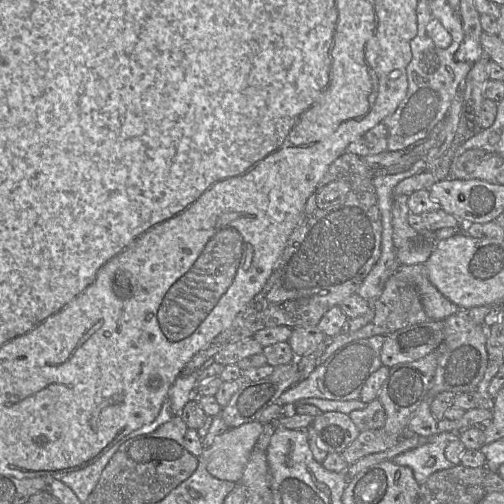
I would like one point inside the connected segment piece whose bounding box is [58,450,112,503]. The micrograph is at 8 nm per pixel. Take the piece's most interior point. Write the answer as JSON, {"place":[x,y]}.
{"place":[82,482]}

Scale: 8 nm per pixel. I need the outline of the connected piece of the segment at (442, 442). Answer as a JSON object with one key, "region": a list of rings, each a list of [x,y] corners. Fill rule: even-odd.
{"region":[[[443,432],[432,437],[429,443],[404,452],[392,461],[397,465],[411,468],[419,485],[424,484],[435,471],[448,469],[454,465],[445,457],[445,447],[450,440],[458,436]]]}

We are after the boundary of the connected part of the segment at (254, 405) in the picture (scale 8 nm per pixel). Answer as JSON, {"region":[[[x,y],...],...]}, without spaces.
{"region":[[[296,361],[274,367],[266,378],[240,382],[238,391],[229,404],[222,408],[220,417],[229,428],[258,421],[271,405],[278,404],[283,393],[300,382]]]}

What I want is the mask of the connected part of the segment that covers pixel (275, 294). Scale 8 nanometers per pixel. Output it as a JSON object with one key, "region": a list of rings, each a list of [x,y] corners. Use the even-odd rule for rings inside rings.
{"region":[[[348,151],[330,165],[315,190],[308,197],[300,222],[291,233],[280,259],[263,288],[236,316],[230,327],[217,335],[192,357],[181,374],[195,373],[226,346],[253,337],[258,330],[273,326],[287,326],[291,329],[299,326],[317,326],[322,316],[330,308],[339,306],[346,297],[357,292],[381,255],[382,222],[373,178],[374,171],[366,164],[363,157]],[[332,181],[345,182],[349,187],[348,195],[344,201],[337,205],[329,206],[326,209],[319,208],[317,196],[322,188]]]}

